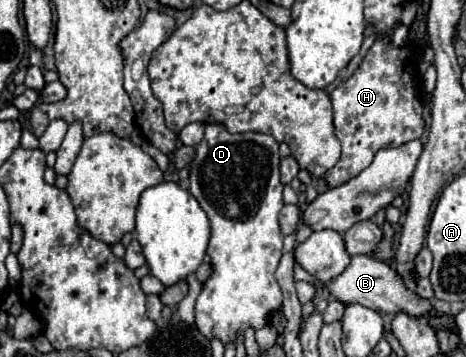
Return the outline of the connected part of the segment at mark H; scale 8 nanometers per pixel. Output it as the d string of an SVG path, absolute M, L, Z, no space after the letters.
M390 34L378 36L374 46L364 56L358 70L330 94L334 104L336 138L342 144L342 156L334 168L324 174L328 188L336 188L362 172L374 154L388 144L404 144L424 134L424 104L422 104L422 74L418 72L418 48L394 46Z

